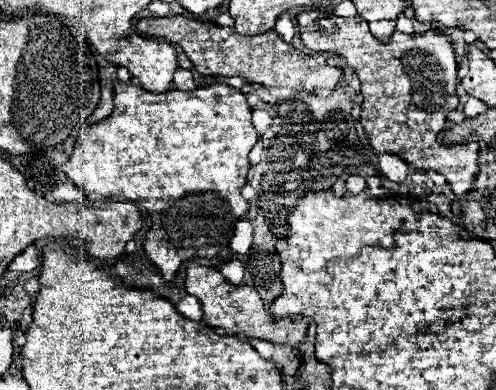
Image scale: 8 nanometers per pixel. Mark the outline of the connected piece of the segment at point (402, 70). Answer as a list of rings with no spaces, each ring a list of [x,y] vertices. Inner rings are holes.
[[[299,12],[299,30],[303,44],[313,52],[331,52],[343,56],[361,80],[363,112],[361,124],[377,154],[397,154],[419,172],[435,170],[443,174],[455,196],[465,196],[477,176],[479,144],[439,146],[437,132],[445,128],[447,114],[457,108],[457,60],[453,42],[447,34],[433,30],[421,36],[393,32],[387,44],[381,44],[365,22],[339,18],[331,12]]]

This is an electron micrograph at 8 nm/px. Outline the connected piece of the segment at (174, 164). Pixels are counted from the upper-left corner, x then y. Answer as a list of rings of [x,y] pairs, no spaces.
[[[115,84],[115,110],[109,118],[93,124],[87,128],[87,132],[79,138],[71,158],[65,162],[63,172],[75,182],[75,186],[87,196],[87,200],[99,200],[99,198],[125,198],[125,200],[133,200],[141,210],[147,210],[149,218],[151,218],[151,230],[147,232],[147,240],[145,240],[145,252],[149,256],[149,260],[161,270],[163,278],[167,282],[171,282],[179,270],[179,266],[187,260],[197,260],[197,258],[213,258],[219,256],[221,252],[229,250],[229,240],[233,236],[235,224],[249,212],[249,204],[241,198],[241,188],[245,186],[245,178],[247,178],[247,170],[249,170],[249,152],[257,142],[257,132],[251,124],[251,108],[247,106],[245,94],[229,88],[227,84],[211,84],[205,88],[197,88],[195,92],[179,92],[179,90],[169,90],[161,96],[151,94],[147,90],[143,90],[141,86],[135,84]]]

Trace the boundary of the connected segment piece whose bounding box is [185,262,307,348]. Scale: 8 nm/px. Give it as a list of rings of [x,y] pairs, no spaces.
[[[195,262],[187,268],[187,280],[185,280],[187,294],[199,298],[203,306],[203,320],[211,328],[221,328],[225,334],[231,336],[245,336],[247,340],[259,338],[281,346],[297,348],[301,342],[305,342],[307,324],[305,322],[293,322],[293,324],[281,324],[271,318],[271,314],[263,308],[263,302],[253,286],[233,286],[229,284],[219,270],[199,266]]]

